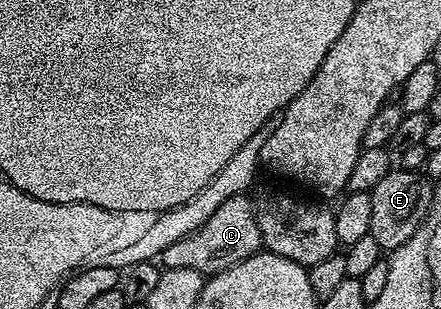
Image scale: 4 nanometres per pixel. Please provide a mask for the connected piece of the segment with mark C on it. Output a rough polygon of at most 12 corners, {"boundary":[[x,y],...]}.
{"boundary":[[248,193],[166,248],[163,268],[211,275],[261,252]]}

